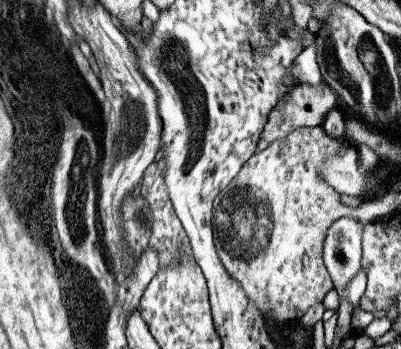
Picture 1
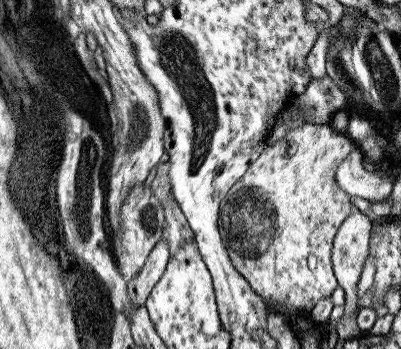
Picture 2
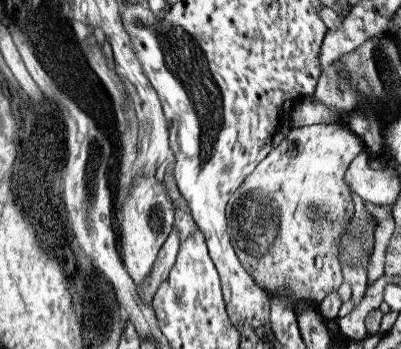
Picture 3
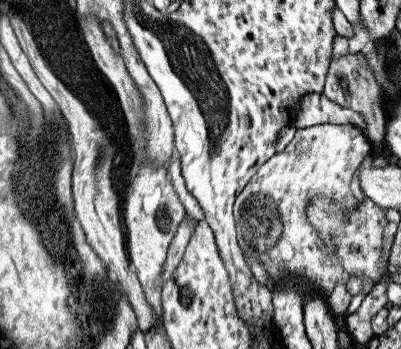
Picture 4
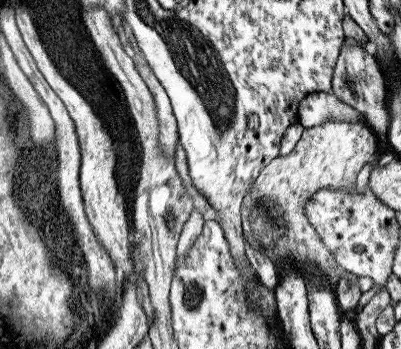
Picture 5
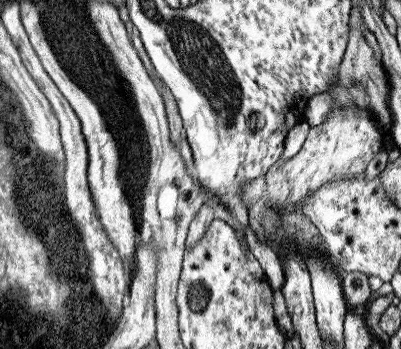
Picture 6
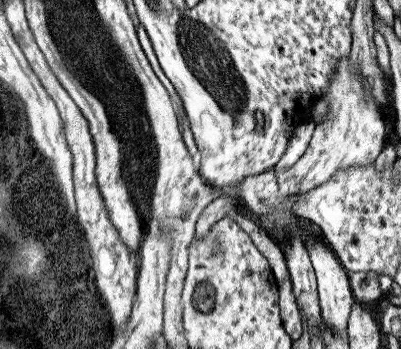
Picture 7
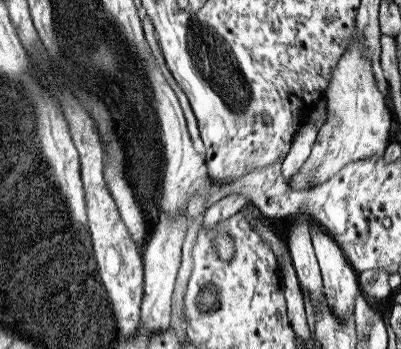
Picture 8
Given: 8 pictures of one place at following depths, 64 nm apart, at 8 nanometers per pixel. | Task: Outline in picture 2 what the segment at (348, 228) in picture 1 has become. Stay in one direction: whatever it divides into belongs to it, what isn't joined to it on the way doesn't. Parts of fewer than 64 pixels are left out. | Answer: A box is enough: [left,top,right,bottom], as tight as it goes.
[331,204,373,316]

